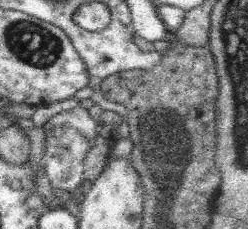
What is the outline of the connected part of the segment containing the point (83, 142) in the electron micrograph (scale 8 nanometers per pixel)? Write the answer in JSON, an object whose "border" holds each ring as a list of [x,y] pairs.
{"border":[[[70,127],[54,129],[54,133],[46,137],[46,152],[42,164],[46,166],[46,175],[53,188],[72,192],[80,183],[83,183],[84,160],[86,160],[86,155],[90,152],[92,144],[94,144],[94,141],[82,137],[78,131],[74,131]]]}

